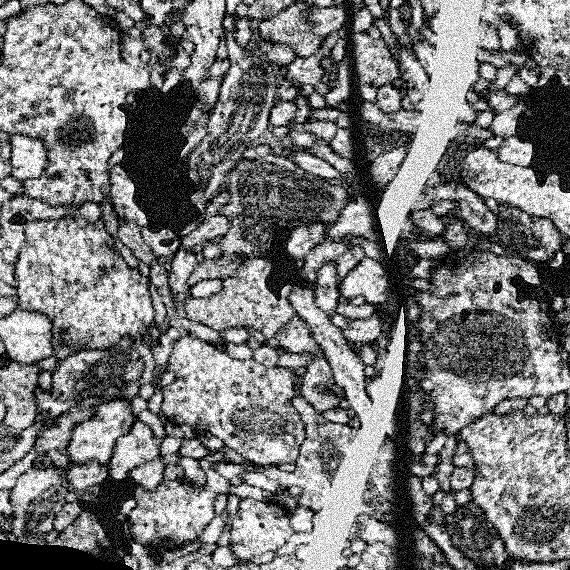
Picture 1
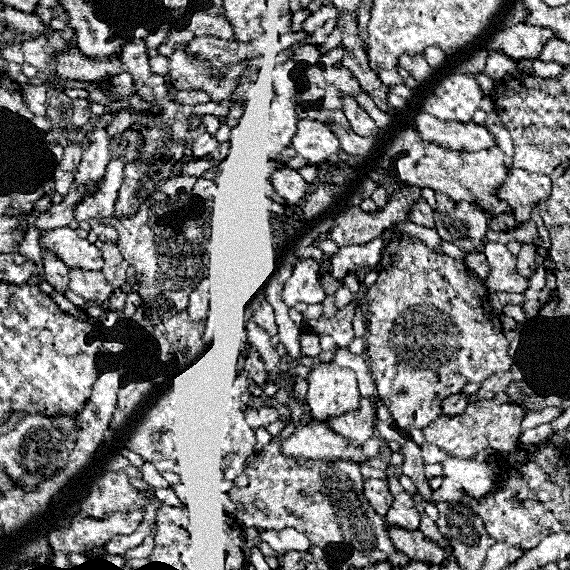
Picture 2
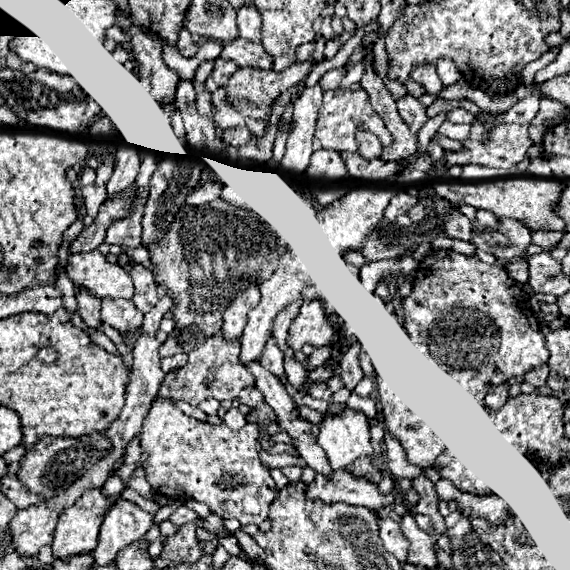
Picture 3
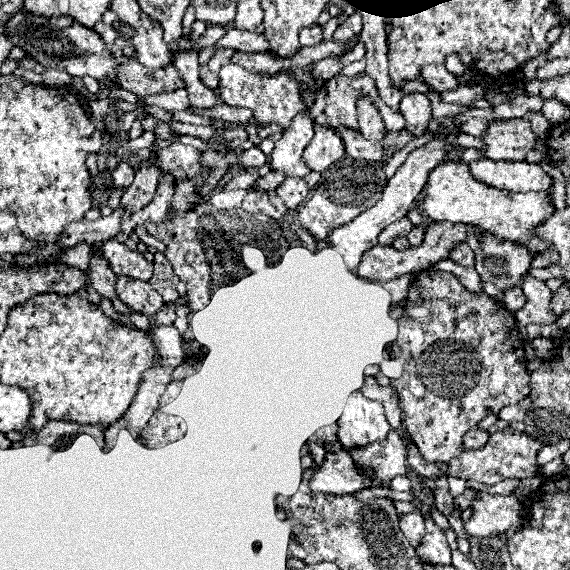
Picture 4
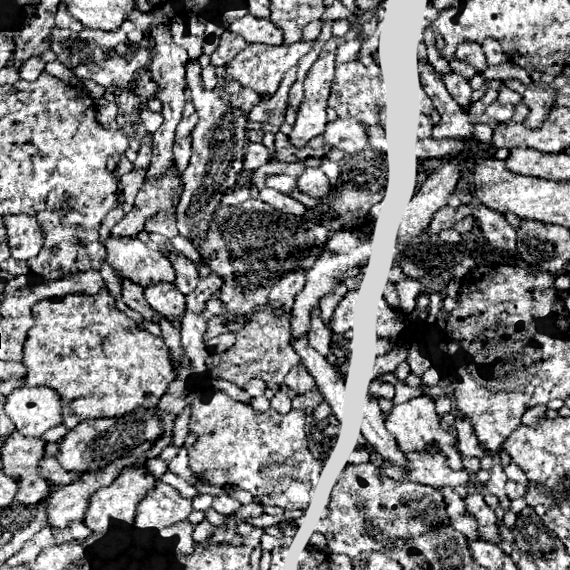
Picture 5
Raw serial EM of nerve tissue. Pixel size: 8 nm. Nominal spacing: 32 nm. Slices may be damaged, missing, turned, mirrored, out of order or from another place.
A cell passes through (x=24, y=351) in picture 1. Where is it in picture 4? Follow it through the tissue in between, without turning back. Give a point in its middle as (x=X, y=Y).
(x=7, y=407)

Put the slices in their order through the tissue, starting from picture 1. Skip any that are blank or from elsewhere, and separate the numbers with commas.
1, 5, 3, 2, 4

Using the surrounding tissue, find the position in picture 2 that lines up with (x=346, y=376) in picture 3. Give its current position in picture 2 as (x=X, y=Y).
(x=337, y=336)

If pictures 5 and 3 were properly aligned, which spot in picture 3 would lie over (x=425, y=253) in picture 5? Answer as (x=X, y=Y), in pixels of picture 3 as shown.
(x=383, y=239)

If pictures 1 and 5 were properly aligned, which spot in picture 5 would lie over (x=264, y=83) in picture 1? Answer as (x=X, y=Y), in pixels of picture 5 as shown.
(x=232, y=130)

